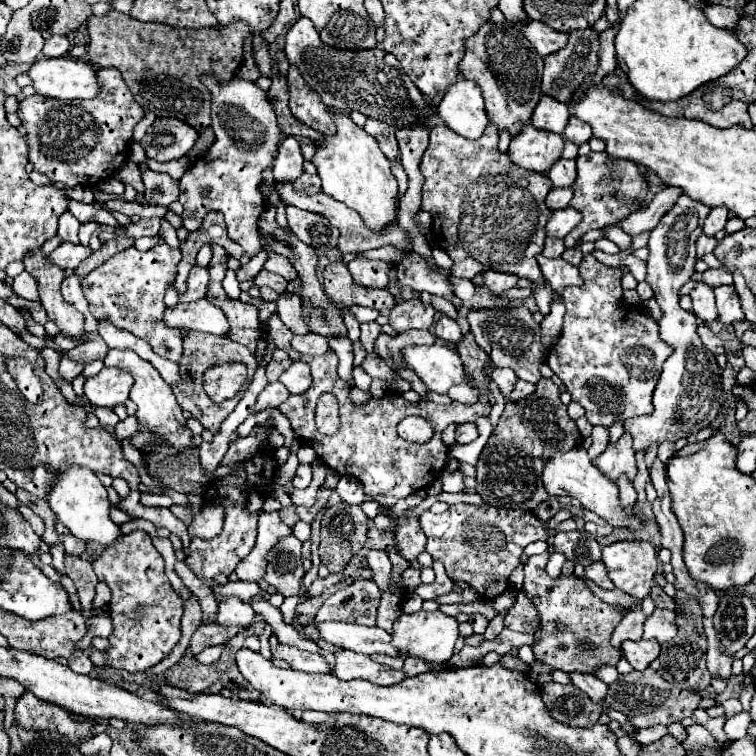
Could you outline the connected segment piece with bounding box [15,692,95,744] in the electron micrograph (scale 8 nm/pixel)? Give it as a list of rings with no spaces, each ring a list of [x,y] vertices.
[[[25,692],[15,704],[15,718],[23,720],[25,728],[41,728],[41,730],[57,730],[61,736],[79,744],[79,740],[89,738],[89,730],[95,720],[75,722],[71,714],[57,704],[49,704],[37,700],[31,692]]]

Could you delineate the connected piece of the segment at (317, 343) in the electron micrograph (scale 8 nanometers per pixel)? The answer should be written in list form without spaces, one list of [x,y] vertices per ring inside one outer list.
[[[305,334],[305,336],[293,336],[291,340],[291,348],[297,350],[299,354],[311,354],[311,356],[319,356],[327,352],[327,338],[319,336],[319,334]]]

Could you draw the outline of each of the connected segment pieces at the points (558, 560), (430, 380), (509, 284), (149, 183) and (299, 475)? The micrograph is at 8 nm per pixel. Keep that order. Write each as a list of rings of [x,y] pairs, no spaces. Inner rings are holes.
[[[555,552],[551,558],[549,558],[549,562],[547,562],[547,574],[553,578],[553,580],[557,580],[557,576],[561,576],[561,566],[565,564],[565,558],[563,556],[559,556],[559,552]]]
[[[441,340],[431,346],[407,346],[401,354],[429,390],[445,394],[451,386],[465,380],[461,358]]]
[[[495,270],[485,272],[483,278],[485,278],[485,284],[489,286],[489,290],[495,292],[495,294],[503,294],[503,292],[515,288],[517,286],[517,280],[519,280],[513,274],[503,274],[503,272],[495,272]]]
[[[147,169],[142,173],[145,186],[144,200],[151,205],[159,205],[159,202],[175,202],[179,196],[179,184],[169,174],[159,174]]]
[[[299,464],[291,484],[293,484],[295,488],[301,488],[301,490],[307,488],[307,486],[311,484],[311,466],[309,466],[309,464]]]

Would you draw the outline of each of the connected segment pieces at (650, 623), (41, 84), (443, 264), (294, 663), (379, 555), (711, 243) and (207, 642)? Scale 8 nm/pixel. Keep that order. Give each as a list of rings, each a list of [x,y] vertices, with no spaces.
[[[655,610],[647,620],[643,628],[643,638],[651,640],[655,638],[659,644],[665,644],[667,640],[675,638],[677,624],[675,624],[675,612],[671,610]]]
[[[67,56],[43,58],[31,66],[29,76],[35,92],[49,98],[89,100],[101,92],[101,86],[97,84],[97,70],[85,60]]]
[[[433,248],[433,258],[435,258],[435,264],[437,264],[441,270],[451,270],[453,260],[447,256],[445,250],[441,250],[441,248]]]
[[[279,644],[275,648],[271,648],[273,658],[285,660],[293,670],[301,670],[301,672],[329,672],[327,662],[319,656],[319,654],[311,654],[299,648],[291,648],[285,644]]]
[[[369,550],[367,562],[369,562],[369,568],[373,570],[373,580],[377,582],[377,586],[381,590],[385,590],[385,584],[389,584],[389,568],[391,568],[387,552],[385,550]]]
[[[701,234],[697,238],[697,258],[701,258],[703,254],[707,252],[713,252],[717,246],[717,238],[715,236],[707,236],[707,234]]]
[[[211,622],[211,624],[199,626],[199,630],[191,638],[189,652],[191,654],[199,654],[207,646],[219,646],[219,644],[225,646],[229,642],[229,638],[233,638],[239,632],[243,632],[241,626],[223,626],[219,622]]]

